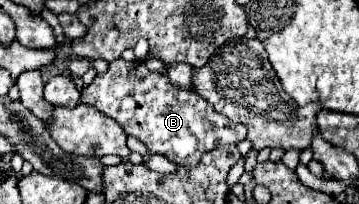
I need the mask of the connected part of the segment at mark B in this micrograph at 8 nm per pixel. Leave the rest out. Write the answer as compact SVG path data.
M123 58L109 64L109 70L85 88L85 104L95 106L105 116L121 124L127 136L141 140L151 154L163 154L177 166L193 166L199 158L223 144L245 140L245 124L233 124L229 118L213 112L213 106L195 92L177 90L159 72L147 70L143 62L125 62Z

